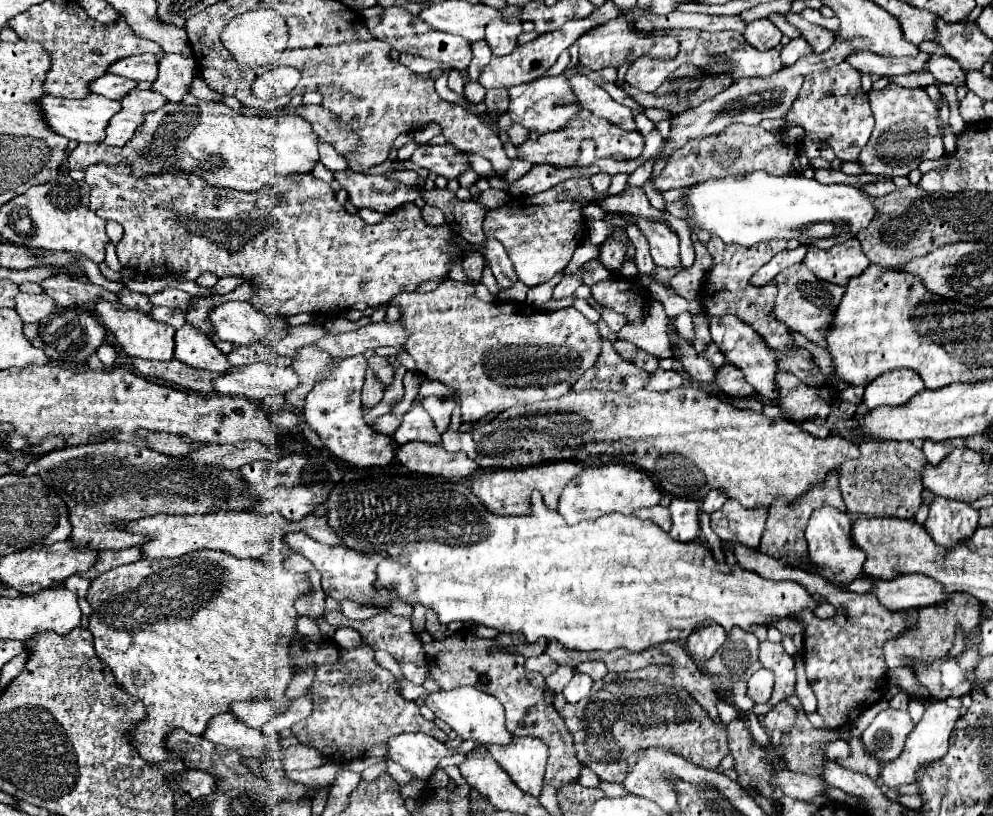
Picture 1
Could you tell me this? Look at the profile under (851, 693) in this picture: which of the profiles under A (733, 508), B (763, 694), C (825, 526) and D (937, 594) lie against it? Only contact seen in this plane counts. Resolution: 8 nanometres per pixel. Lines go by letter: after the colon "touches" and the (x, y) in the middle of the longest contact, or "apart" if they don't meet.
A: touches (745, 545)
B: apart
C: touches (828, 582)
D: touches (888, 607)

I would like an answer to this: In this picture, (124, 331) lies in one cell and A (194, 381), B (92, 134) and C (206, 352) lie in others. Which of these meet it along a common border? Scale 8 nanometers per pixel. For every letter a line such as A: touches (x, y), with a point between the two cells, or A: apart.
A: touches (151, 360)
B: apart
C: touches (174, 343)

